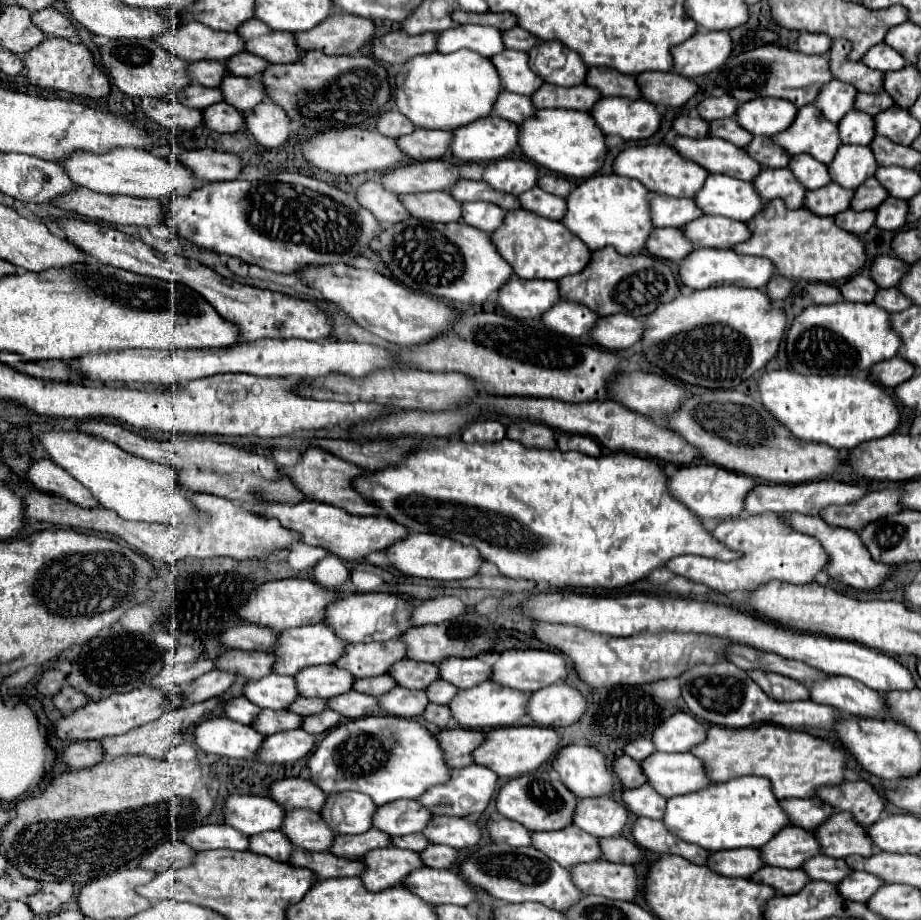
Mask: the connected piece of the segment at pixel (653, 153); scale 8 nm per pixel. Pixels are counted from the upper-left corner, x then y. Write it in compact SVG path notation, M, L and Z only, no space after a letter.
M663 143L623 149L613 161L613 171L617 175L641 181L653 193L661 193L661 195L669 195L669 197L693 197L697 193L697 187L703 187L703 183L709 175L703 167L689 163L689 159L681 159L677 155L677 151L673 151L671 147L667 147Z

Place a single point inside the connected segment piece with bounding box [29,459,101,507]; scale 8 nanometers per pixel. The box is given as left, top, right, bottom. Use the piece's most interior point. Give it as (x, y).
(47, 476)

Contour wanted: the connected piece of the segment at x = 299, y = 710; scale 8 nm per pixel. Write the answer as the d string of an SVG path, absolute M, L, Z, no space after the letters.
M299 697L295 699L289 707L287 707L291 713L297 713L297 715L315 715L317 711L325 711L325 701L323 699L313 699L313 697Z

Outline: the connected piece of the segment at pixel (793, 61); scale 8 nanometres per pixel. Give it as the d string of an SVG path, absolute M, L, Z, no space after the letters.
M763 45L739 53L737 57L731 57L717 75L717 87L735 97L739 103L757 97L779 97L795 103L797 107L813 103L825 81L831 81L829 67L825 67L825 55L801 55L799 51L789 51L777 45Z

